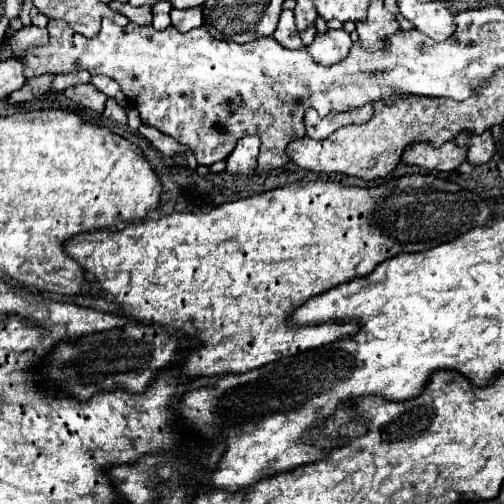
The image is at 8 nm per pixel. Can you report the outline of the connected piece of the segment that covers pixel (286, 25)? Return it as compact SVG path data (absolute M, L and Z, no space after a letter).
M282 10L278 26L276 26L276 32L274 32L274 38L284 48L302 48L300 30L294 24L294 12L292 10Z

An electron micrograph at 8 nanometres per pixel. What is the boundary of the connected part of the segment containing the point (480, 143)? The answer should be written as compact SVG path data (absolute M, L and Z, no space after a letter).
M462 130L456 140L458 140L458 144L468 146L468 160L472 164L486 164L494 156L494 140L492 140L490 130L482 132L482 134Z

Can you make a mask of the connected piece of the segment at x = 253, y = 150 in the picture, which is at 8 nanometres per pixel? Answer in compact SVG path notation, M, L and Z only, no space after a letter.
M244 136L238 140L232 154L226 158L226 170L230 174L252 174L258 166L258 152L260 152L260 140L258 136Z

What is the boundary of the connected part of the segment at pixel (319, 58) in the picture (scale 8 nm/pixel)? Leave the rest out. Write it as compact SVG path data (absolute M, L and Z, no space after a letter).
M328 30L326 34L316 34L314 42L308 46L312 58L320 64L336 64L348 56L352 38L346 30Z

